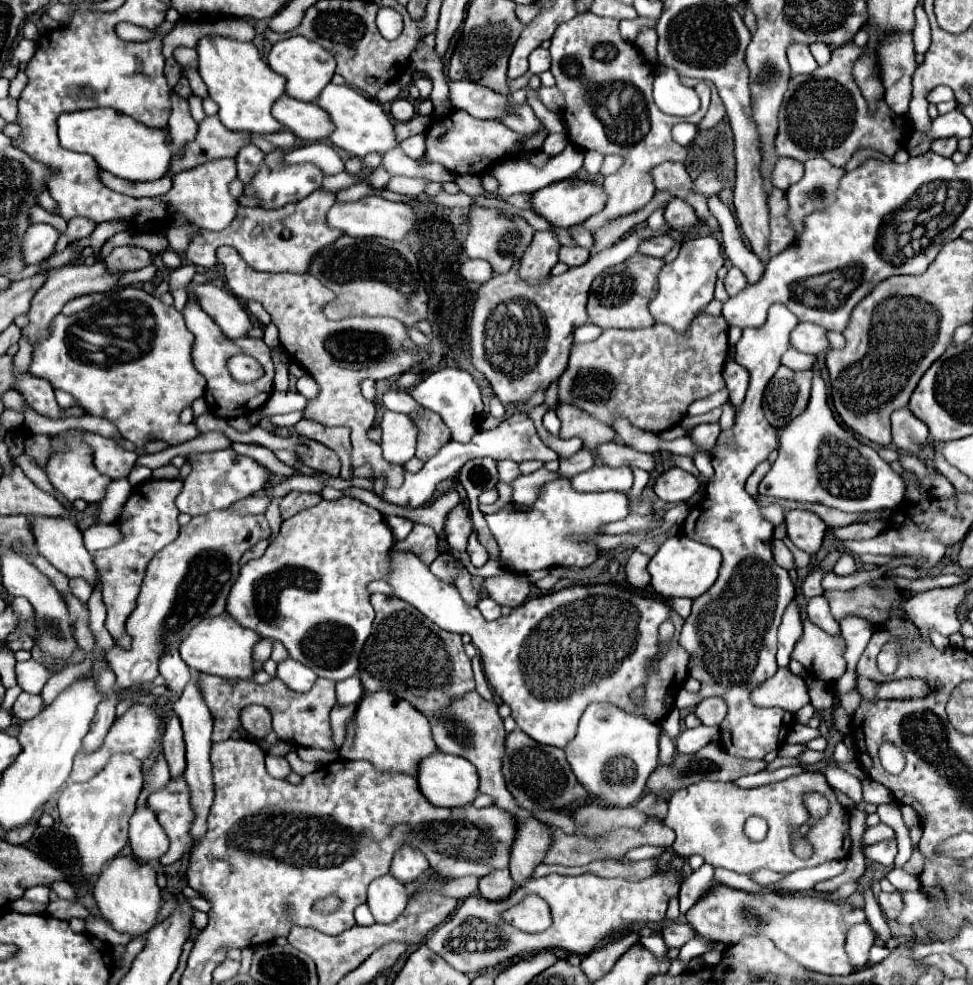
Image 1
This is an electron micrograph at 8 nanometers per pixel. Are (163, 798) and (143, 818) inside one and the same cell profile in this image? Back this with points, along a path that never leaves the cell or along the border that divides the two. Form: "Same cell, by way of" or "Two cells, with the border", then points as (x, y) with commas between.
Two cells, with the border (146, 805), (153, 810), (159, 824), (161, 824), (170, 840), (167, 853), (158, 863)

